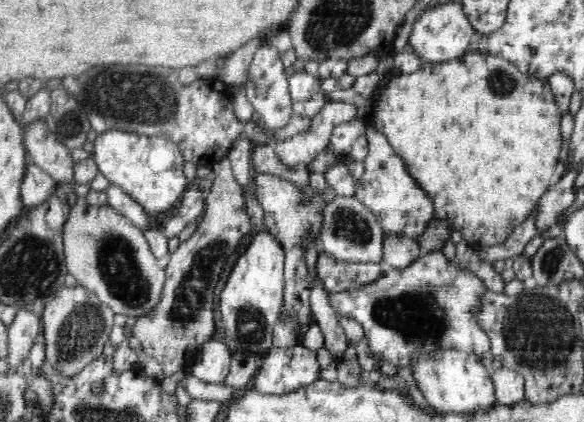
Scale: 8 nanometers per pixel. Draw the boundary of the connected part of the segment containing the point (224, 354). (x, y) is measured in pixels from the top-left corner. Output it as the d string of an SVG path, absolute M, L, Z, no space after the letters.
M210 340L196 353L193 375L210 383L221 383L229 372L233 353L229 342Z

